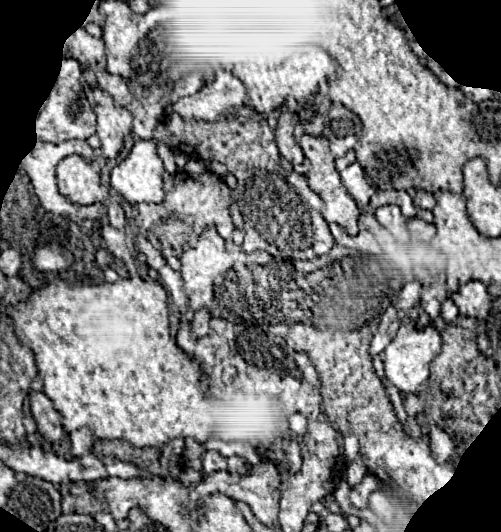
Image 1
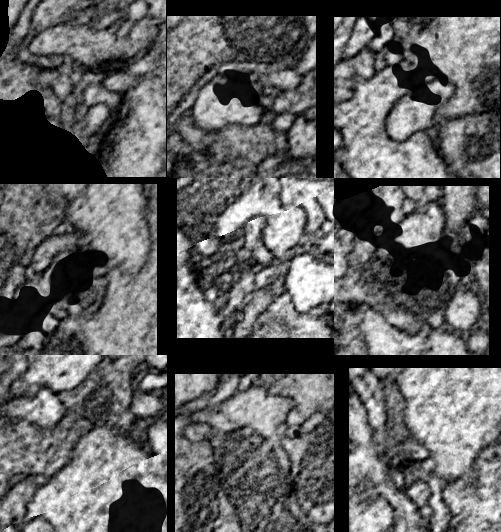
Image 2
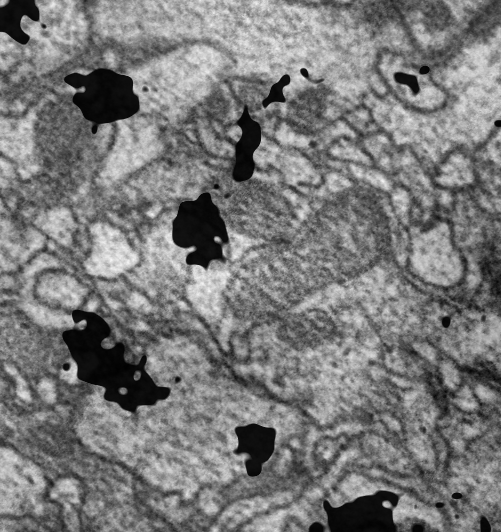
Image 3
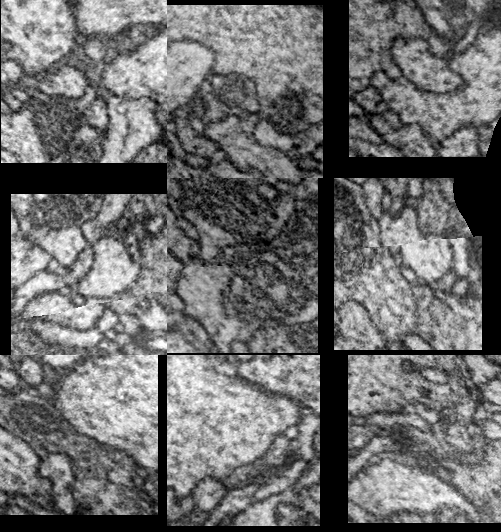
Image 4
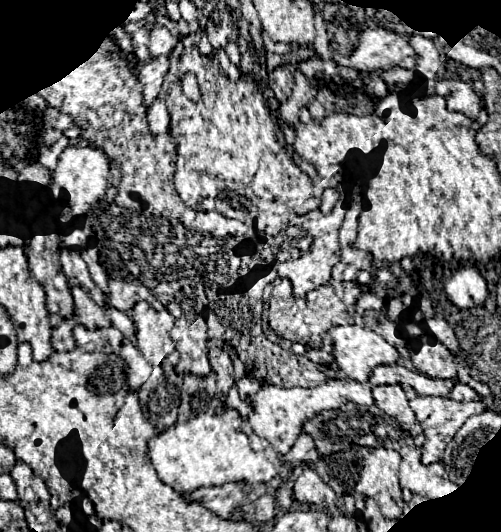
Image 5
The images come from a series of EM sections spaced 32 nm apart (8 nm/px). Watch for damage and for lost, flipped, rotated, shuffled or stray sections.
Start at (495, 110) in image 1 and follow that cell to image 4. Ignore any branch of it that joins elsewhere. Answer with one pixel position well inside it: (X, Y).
(308, 55)

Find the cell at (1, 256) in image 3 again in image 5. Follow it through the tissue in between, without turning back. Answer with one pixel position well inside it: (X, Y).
(441, 416)

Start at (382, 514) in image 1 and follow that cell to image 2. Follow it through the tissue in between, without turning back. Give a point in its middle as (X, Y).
(93, 119)

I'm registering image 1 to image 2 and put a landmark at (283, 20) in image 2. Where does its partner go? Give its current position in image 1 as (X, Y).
(356, 272)

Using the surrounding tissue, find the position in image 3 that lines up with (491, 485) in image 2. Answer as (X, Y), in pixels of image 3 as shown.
(306, 380)

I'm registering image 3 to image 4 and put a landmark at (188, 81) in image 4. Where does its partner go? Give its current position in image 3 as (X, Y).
(209, 81)

